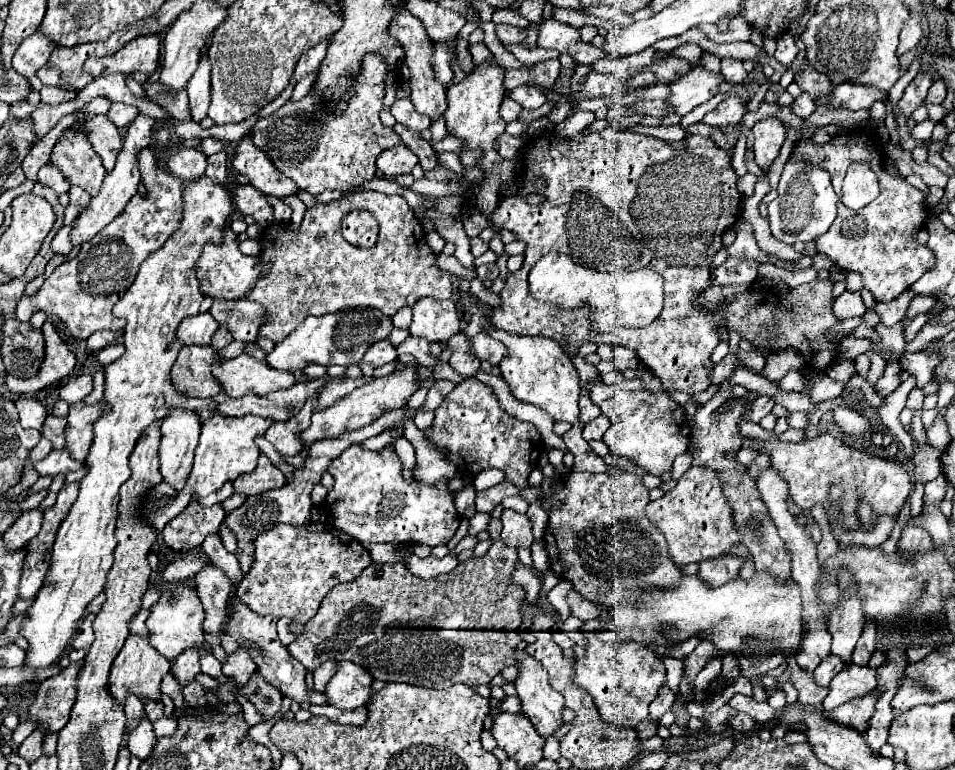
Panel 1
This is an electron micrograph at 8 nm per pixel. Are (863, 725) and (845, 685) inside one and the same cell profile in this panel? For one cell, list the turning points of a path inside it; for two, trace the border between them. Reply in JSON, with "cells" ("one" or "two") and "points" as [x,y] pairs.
{"cells":"two","points":[[825,712],[833,712],[833,709],[836,709],[838,706],[856,700],[857,697],[864,697],[867,693],[874,691]]}

